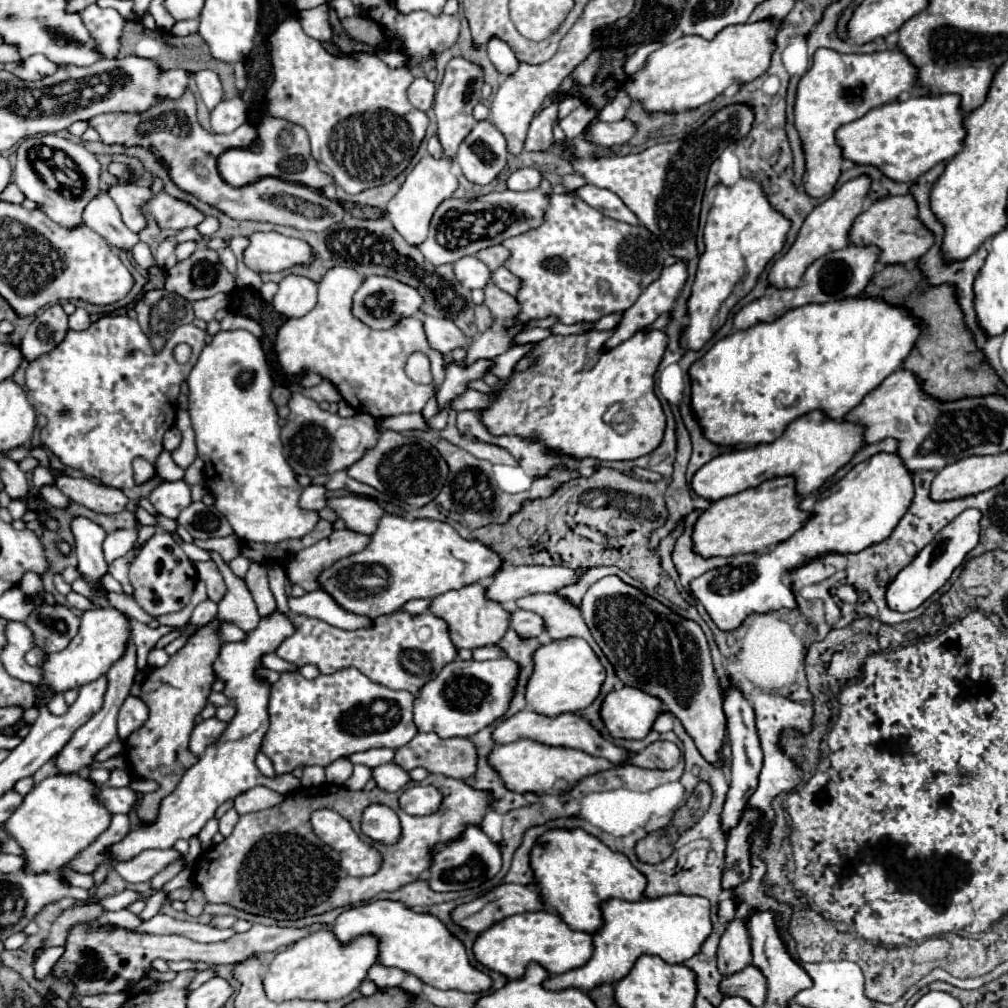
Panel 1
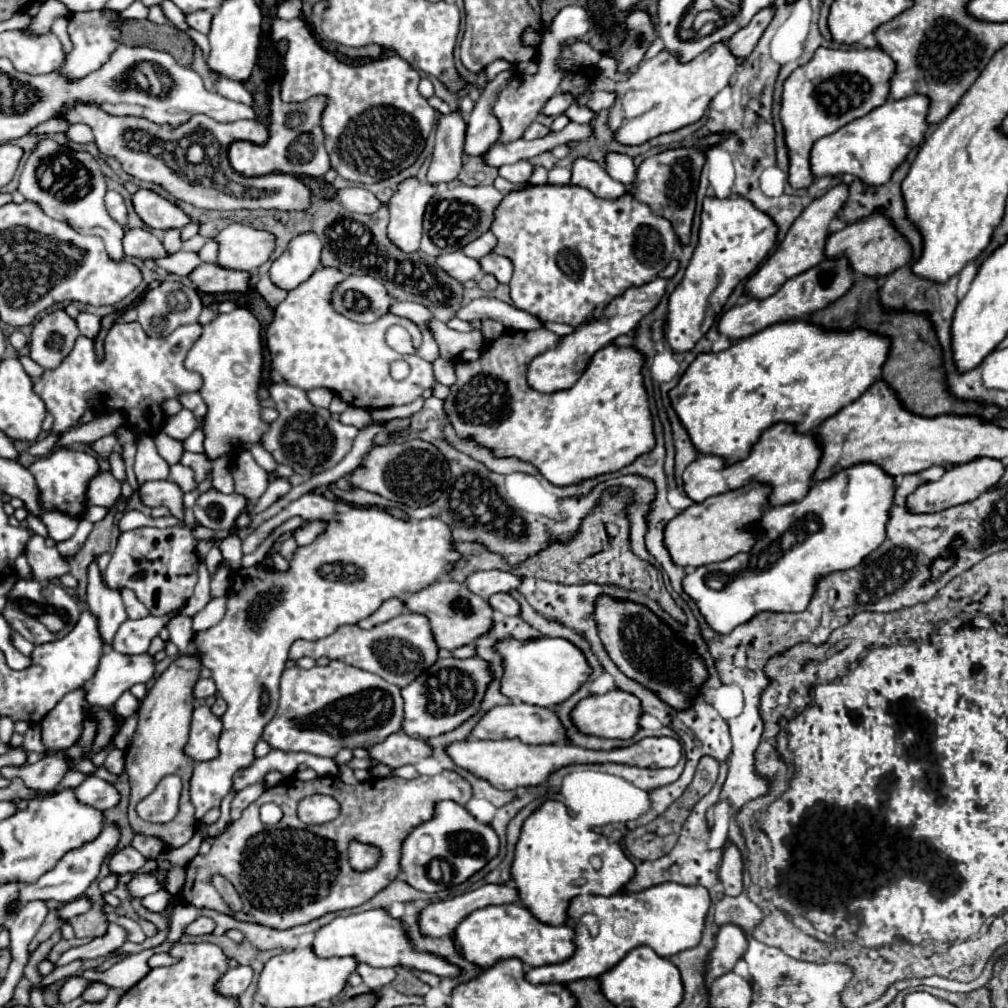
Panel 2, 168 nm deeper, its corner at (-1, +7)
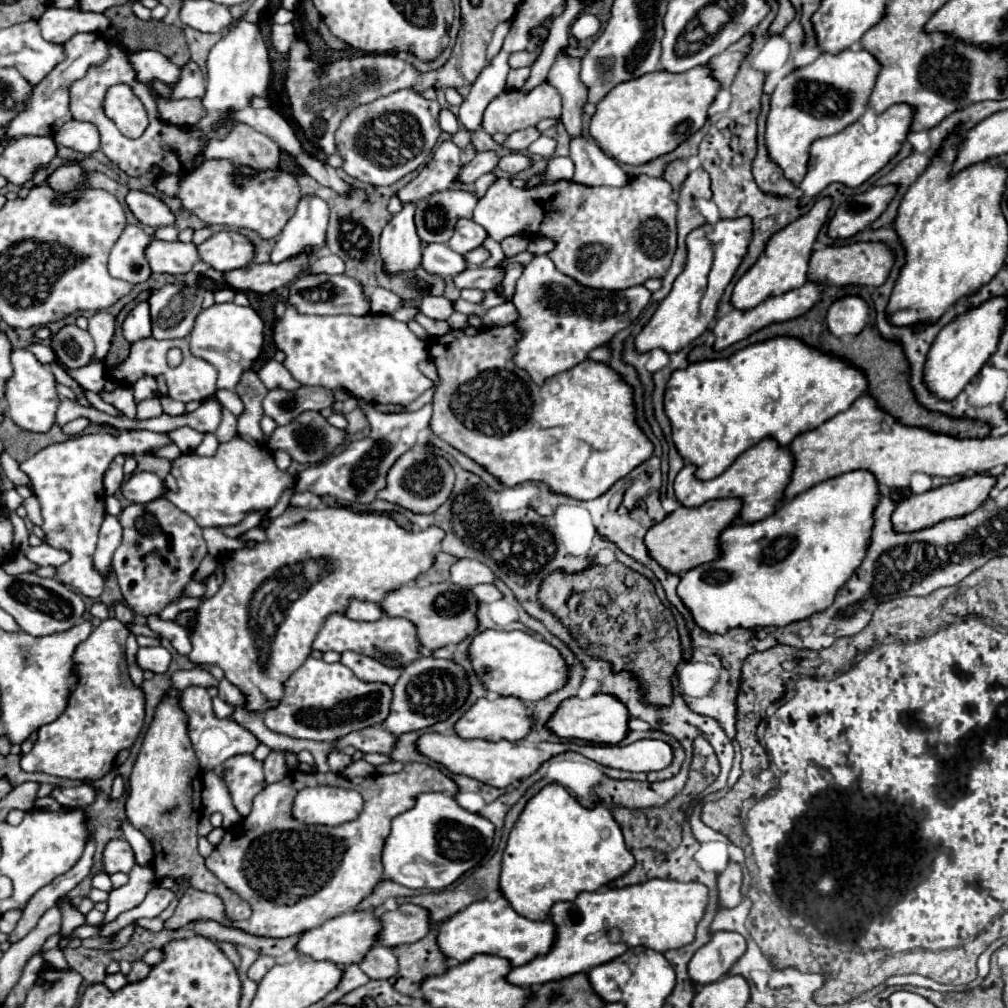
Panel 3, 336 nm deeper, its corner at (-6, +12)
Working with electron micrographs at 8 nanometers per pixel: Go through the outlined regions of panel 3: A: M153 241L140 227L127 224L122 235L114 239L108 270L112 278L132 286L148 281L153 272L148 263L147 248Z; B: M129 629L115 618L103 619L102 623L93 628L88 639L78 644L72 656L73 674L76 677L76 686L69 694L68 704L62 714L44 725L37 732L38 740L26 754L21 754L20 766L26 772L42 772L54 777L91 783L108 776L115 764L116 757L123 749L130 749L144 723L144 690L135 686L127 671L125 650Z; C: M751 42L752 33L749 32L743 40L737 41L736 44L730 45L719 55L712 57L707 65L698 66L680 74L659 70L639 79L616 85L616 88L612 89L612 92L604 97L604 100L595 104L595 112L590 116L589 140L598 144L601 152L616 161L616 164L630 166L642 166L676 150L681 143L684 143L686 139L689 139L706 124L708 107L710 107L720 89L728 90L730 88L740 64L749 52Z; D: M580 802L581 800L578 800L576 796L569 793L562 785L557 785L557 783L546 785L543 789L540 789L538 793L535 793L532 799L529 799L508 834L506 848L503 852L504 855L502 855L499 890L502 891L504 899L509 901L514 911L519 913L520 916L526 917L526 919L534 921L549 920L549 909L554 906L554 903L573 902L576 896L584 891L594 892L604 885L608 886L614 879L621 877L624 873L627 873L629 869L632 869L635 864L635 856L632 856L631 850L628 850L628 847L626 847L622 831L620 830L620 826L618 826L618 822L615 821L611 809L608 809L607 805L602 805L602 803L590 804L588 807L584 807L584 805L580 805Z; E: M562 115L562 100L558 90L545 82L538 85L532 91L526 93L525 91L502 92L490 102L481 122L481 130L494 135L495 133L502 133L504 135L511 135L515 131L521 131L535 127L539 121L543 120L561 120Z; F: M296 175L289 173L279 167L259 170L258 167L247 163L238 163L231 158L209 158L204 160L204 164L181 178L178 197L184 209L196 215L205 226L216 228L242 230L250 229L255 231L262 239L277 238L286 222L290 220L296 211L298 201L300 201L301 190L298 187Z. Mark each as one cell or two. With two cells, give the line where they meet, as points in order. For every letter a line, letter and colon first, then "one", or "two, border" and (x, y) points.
A: one
B: one
C: two, border (707, 63), (708, 74), (721, 88)
D: one
E: one
F: one

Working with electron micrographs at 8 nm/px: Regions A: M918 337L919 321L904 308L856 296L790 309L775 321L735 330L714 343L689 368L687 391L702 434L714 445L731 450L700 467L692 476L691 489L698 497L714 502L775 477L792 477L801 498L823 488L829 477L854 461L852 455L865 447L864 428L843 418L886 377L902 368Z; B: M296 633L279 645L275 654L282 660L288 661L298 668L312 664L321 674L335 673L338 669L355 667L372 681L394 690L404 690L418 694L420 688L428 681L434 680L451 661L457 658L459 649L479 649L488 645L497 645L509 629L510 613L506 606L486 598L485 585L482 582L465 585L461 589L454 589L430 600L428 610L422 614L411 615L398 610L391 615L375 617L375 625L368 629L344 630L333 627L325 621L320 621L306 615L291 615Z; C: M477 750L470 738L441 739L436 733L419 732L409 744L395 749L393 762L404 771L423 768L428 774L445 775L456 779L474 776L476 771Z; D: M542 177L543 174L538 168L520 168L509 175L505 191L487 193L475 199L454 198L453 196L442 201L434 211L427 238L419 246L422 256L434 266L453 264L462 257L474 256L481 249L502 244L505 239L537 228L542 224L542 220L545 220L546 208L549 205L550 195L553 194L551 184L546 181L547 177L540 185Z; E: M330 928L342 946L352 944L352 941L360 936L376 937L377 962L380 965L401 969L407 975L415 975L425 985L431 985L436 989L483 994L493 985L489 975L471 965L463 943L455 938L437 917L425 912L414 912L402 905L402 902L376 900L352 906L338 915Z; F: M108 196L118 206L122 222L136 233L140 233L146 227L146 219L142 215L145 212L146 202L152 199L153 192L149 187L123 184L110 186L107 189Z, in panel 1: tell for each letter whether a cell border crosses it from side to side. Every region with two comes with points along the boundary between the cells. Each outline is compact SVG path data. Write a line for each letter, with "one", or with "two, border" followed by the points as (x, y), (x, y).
A: two, border (842, 420), (828, 418), (819, 410), (812, 410), (794, 418), (773, 441), (731, 448)
B: two, border (426, 610), (429, 610), (443, 620), (448, 629), (449, 639), (456, 650)
C: one
D: two, border (539, 185), (524, 191), (507, 190)
E: one
F: one

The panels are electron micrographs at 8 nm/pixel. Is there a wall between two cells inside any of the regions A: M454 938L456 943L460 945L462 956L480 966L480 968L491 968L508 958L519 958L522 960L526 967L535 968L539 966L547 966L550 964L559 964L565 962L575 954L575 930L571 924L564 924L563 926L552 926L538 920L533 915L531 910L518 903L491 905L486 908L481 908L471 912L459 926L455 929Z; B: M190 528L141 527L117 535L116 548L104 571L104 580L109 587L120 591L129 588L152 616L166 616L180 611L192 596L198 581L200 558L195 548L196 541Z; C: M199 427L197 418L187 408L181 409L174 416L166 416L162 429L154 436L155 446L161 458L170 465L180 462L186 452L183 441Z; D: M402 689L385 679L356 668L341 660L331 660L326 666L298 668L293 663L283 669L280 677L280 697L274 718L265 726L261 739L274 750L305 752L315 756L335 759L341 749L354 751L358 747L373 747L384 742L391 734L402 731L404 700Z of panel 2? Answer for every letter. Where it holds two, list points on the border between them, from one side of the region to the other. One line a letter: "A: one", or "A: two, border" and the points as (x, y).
A: one
B: one
C: two, border (161, 429), (168, 435), (182, 441)
D: one

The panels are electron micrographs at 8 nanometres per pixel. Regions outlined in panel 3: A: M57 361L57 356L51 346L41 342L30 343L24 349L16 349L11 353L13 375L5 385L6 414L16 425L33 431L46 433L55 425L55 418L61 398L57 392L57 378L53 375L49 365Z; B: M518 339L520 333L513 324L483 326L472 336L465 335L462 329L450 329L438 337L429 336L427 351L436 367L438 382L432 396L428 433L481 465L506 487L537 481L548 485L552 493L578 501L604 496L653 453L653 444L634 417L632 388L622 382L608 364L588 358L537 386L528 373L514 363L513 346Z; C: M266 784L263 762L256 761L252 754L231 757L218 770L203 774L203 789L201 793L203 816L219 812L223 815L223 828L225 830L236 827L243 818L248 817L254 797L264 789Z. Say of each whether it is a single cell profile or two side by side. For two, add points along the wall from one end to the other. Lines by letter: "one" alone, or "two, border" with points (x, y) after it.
A: two, border (24, 348), (36, 357), (48, 366)
B: one
C: two, border (218, 770), (233, 807), (243, 817)

